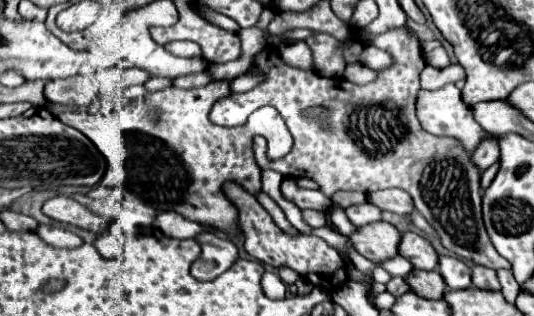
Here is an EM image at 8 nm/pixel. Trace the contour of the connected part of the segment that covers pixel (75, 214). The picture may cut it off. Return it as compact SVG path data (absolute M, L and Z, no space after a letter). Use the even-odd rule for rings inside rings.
M53 196L51 200L47 200L43 204L43 214L47 214L53 220L91 230L95 234L99 234L99 232L103 234L111 224L109 218L103 218L103 216L91 212L89 208L81 206L79 202L75 202L73 198L67 198L67 196Z

